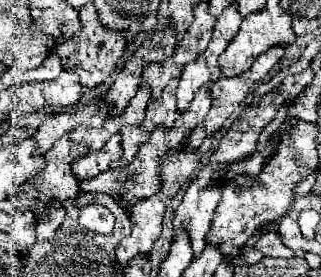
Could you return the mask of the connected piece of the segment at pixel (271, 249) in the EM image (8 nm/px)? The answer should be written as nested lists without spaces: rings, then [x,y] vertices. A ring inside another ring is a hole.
[[[266,232],[266,234],[262,234],[254,248],[264,252],[266,256],[280,256],[280,258],[292,258],[294,256],[294,252],[282,244],[278,232]]]

